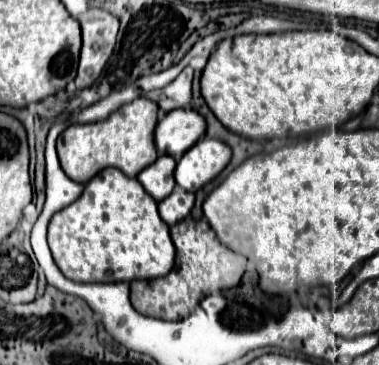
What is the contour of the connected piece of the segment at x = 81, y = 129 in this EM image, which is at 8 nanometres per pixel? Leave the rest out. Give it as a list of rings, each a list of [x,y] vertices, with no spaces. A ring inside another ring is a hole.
[[[138,97],[122,107],[118,107],[112,115],[96,123],[74,123],[62,133],[64,147],[58,149],[60,165],[64,173],[78,181],[88,183],[98,171],[106,167],[116,167],[128,177],[136,177],[142,167],[148,167],[156,157],[154,147],[154,127],[156,127],[156,111],[158,105],[148,97]]]

